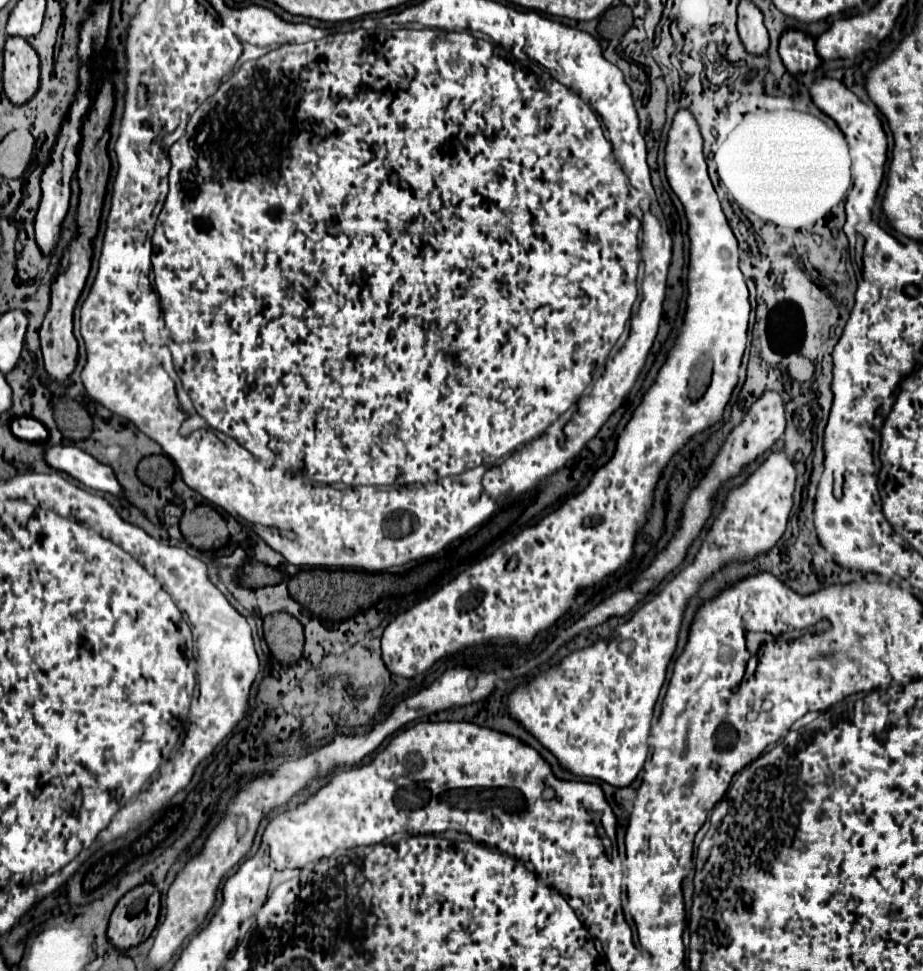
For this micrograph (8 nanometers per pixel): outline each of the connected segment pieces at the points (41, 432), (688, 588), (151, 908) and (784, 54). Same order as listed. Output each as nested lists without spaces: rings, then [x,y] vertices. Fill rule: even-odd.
[[[27,416],[13,418],[11,430],[19,440],[25,440],[25,442],[47,442],[49,440],[49,430],[39,420],[33,420]]]
[[[785,452],[769,454],[767,460],[747,478],[747,482],[731,490],[725,508],[715,518],[699,554],[695,556],[693,564],[685,566],[659,594],[655,594],[649,602],[645,602],[625,624],[621,624],[611,636],[611,640],[600,639],[593,646],[577,650],[563,658],[563,662],[551,668],[545,674],[539,674],[527,686],[519,686],[511,692],[507,708],[513,718],[517,718],[525,730],[529,730],[547,750],[551,750],[563,768],[577,776],[599,778],[613,786],[627,786],[631,784],[637,774],[641,772],[647,752],[649,752],[649,736],[651,736],[651,720],[653,708],[659,698],[659,692],[667,678],[667,668],[673,660],[677,638],[683,622],[683,612],[691,598],[695,598],[701,586],[727,564],[737,562],[753,562],[767,550],[771,550],[777,540],[783,536],[789,510],[793,504],[793,490],[795,490],[795,468]]]
[[[143,884],[119,900],[107,928],[107,938],[113,948],[129,950],[151,936],[159,916],[159,896],[153,884]]]
[[[797,30],[785,32],[785,36],[779,40],[779,56],[793,76],[815,72],[821,64],[821,60],[815,56],[815,40]]]

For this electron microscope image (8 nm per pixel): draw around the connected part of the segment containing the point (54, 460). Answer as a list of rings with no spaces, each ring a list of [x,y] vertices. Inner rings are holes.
[[[53,446],[47,450],[45,460],[51,468],[69,474],[91,490],[109,492],[113,496],[123,496],[123,486],[117,482],[111,466],[99,462],[91,454],[75,446]]]

